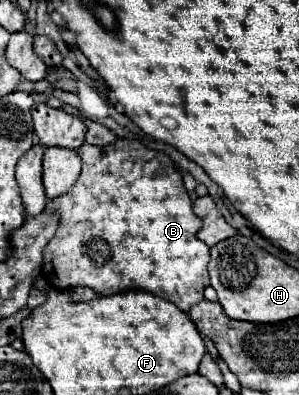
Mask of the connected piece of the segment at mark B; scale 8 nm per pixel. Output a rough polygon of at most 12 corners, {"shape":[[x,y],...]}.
{"shape":[[82,144],[42,276],[188,312],[210,286],[170,156]]}

